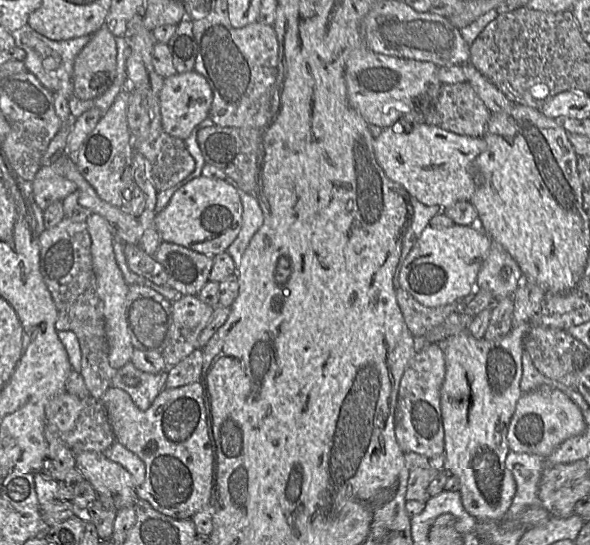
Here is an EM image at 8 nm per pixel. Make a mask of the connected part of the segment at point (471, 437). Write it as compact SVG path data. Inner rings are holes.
M524 324L513 330L510 330L506 335L502 336L496 340L486 340L484 338L476 338L467 330L461 331L460 333L449 337L446 341L435 343L440 344L445 355L445 364L446 364L446 374L445 379L441 388L441 410L444 422L444 443L445 443L445 461L448 461L445 464L445 469L448 469L452 475L456 476L460 481L460 490L462 503L466 511L475 517L479 521L483 522L493 522L495 524L500 524L509 508L512 505L513 498L516 493L516 486L512 474L506 468L506 459L509 453L511 452L508 440L507 433L510 421L513 417L513 414L516 409L516 405L523 392L520 389L520 382L523 374L522 368L522 356L524 353L523 340L530 328L530 324Z

